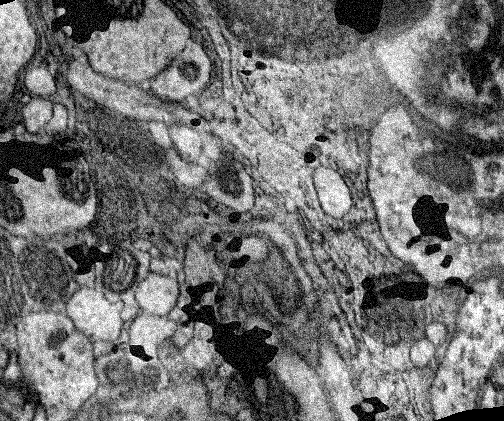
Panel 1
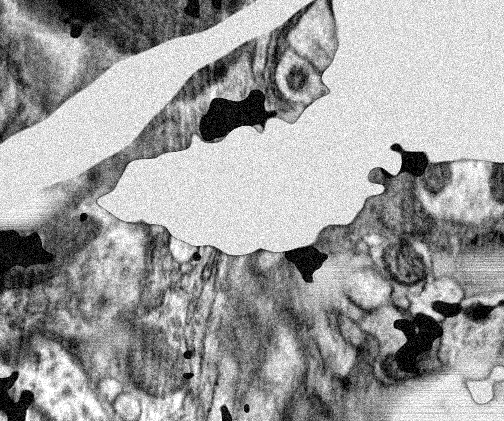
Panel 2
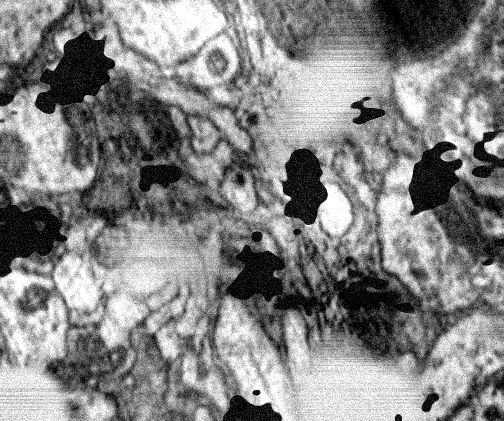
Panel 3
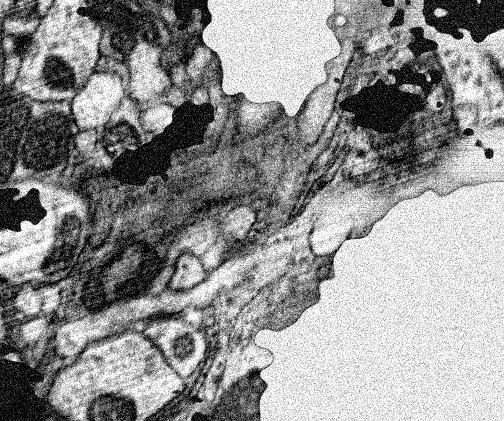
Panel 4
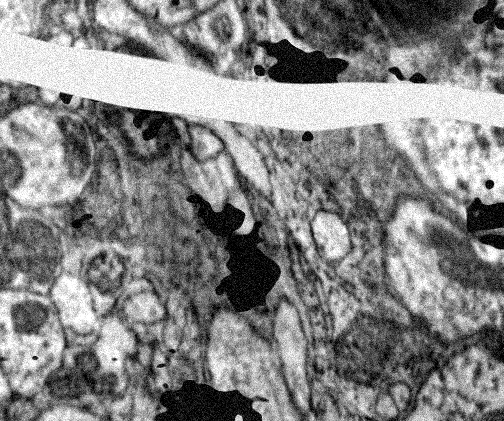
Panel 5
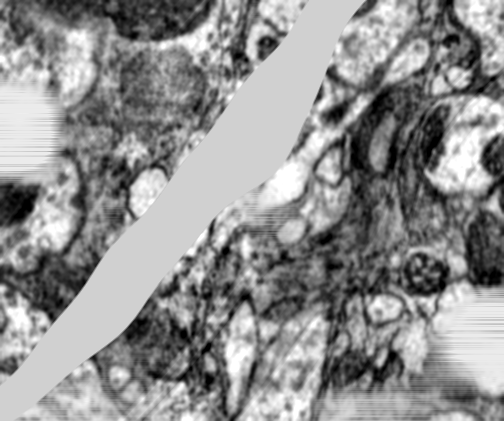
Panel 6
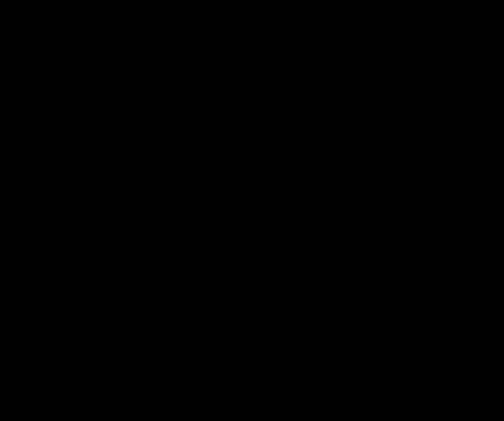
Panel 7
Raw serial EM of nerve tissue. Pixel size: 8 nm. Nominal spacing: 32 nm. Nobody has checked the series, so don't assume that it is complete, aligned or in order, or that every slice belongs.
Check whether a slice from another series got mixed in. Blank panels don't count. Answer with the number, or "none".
none

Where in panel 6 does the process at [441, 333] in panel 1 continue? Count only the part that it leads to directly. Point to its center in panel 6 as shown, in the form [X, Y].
[119, 375]

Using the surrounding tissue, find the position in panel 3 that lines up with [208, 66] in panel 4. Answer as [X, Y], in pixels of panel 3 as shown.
[177, 341]

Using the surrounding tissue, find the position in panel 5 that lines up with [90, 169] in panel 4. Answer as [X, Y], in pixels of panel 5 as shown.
[83, 234]

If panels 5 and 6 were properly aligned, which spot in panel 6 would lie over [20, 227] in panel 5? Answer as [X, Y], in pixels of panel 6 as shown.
[499, 224]

